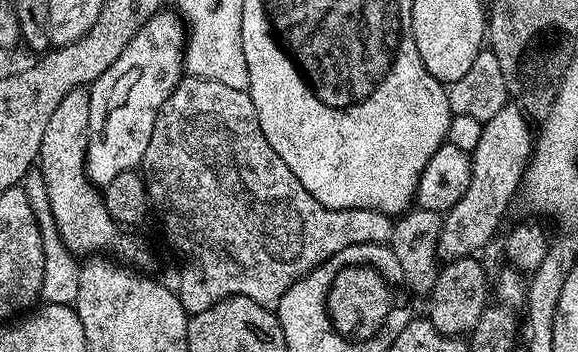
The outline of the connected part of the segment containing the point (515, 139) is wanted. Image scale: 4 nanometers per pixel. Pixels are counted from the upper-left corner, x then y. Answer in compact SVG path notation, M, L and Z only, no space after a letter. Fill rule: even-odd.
M507 102L500 114L482 125L480 142L470 161L470 185L464 198L445 213L438 255L443 261L459 260L478 254L490 239L499 235L502 219L522 187L522 175L532 151L531 121L517 103Z

